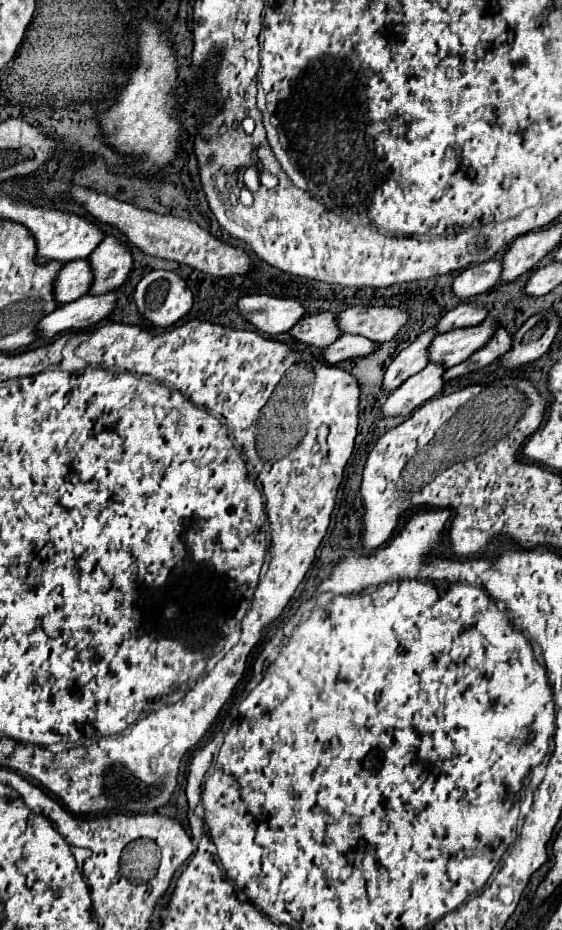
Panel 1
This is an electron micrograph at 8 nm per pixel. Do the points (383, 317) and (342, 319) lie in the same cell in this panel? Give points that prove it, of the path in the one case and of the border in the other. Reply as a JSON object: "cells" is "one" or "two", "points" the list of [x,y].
{"cells":"one","points":[[369,319]]}

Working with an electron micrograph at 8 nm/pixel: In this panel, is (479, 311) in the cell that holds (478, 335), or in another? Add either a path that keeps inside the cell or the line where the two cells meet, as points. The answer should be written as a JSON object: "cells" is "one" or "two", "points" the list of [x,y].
{"cells":"two","points":[[436,335],[445,334],[445,332],[459,328],[478,326],[488,317]]}

